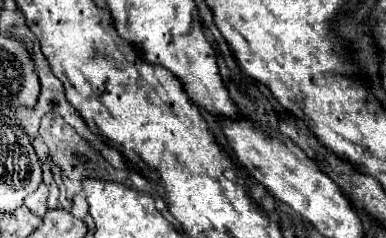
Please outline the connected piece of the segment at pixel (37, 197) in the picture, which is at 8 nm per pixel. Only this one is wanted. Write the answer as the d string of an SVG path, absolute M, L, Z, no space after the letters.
M40 184L36 192L32 192L30 196L26 196L24 204L26 204L34 214L44 216L46 210L48 210L48 206L46 206L46 198L48 198L48 188L46 188L46 184Z

